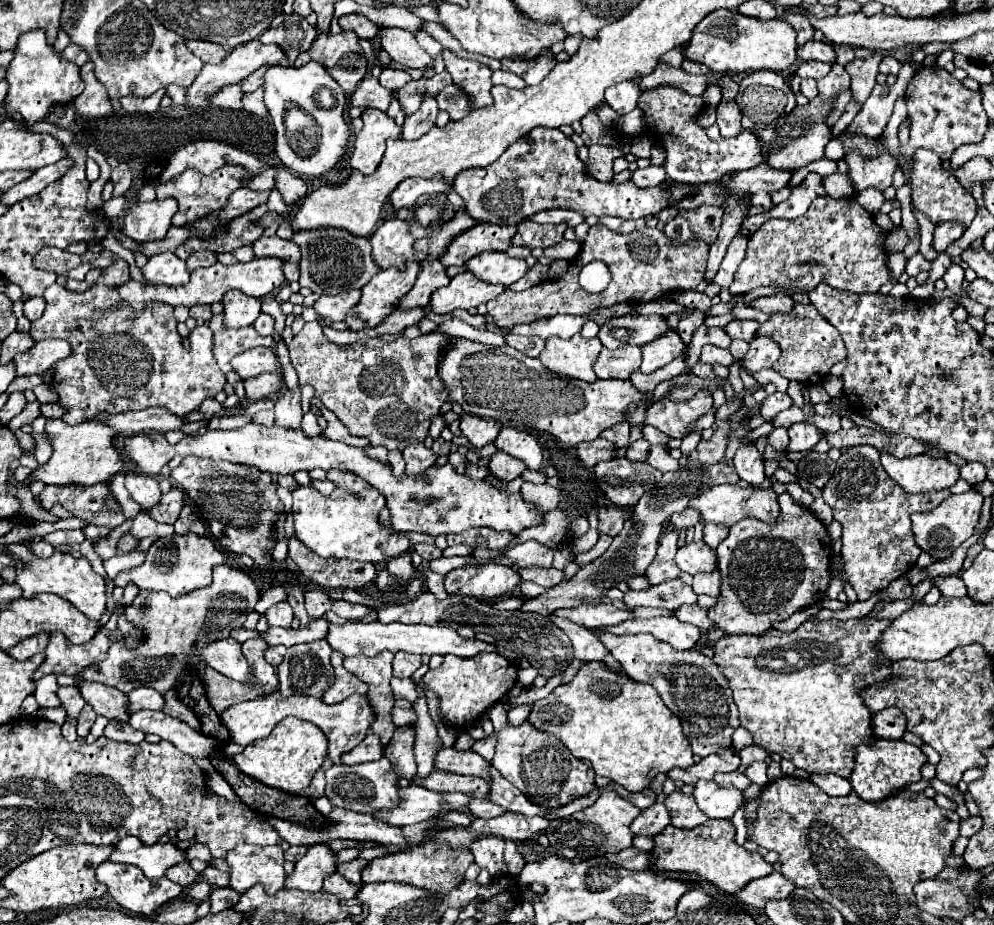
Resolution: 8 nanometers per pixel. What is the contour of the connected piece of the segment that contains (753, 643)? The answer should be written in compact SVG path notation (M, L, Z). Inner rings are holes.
M806 620L792 632L770 628L762 636L724 636L714 644L712 662L726 676L734 702L740 710L742 728L750 730L754 744L788 758L796 768L812 772L832 772L848 778L854 768L854 750L872 738L870 710L860 698L860 688L890 678L890 660L880 656L876 640L888 620Z

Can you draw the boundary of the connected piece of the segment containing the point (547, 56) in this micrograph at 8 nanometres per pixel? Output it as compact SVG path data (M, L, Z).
M544 48L544 56L538 56L536 60L500 60L500 62L502 70L520 76L528 86L540 84L544 76L556 66L556 58L550 48Z

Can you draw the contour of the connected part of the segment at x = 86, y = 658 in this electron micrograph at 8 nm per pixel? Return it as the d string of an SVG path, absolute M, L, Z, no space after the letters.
M118 612L110 616L110 634L105 626L100 629L91 641L82 645L74 645L62 632L52 632L50 642L44 650L44 664L36 670L34 680L40 680L40 676L46 674L78 674L82 672L84 666L98 664L100 660L106 658L106 652L112 645L112 642L122 638L122 632L116 626L118 622Z

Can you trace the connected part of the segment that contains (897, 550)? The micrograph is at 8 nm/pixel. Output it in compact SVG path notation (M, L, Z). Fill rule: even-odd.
M874 446L848 448L838 458L836 470L822 490L826 504L834 510L834 520L838 520L842 524L842 550L840 550L840 558L836 558L836 554L832 556L828 598L836 598L842 592L844 584L850 584L856 590L858 600L866 600L866 598L870 598L870 594L874 590L886 588L892 580L908 574L914 568L916 558L920 554L920 548L916 546L914 534L910 530L910 516L914 512L934 510L942 500L946 500L952 494L950 490L932 492L930 498L924 496L924 494L906 494L896 482L892 482L890 476L882 476L882 466L880 466L878 458L880 458L880 452ZM836 562L840 562L842 572L836 572L836 568L834 568Z

